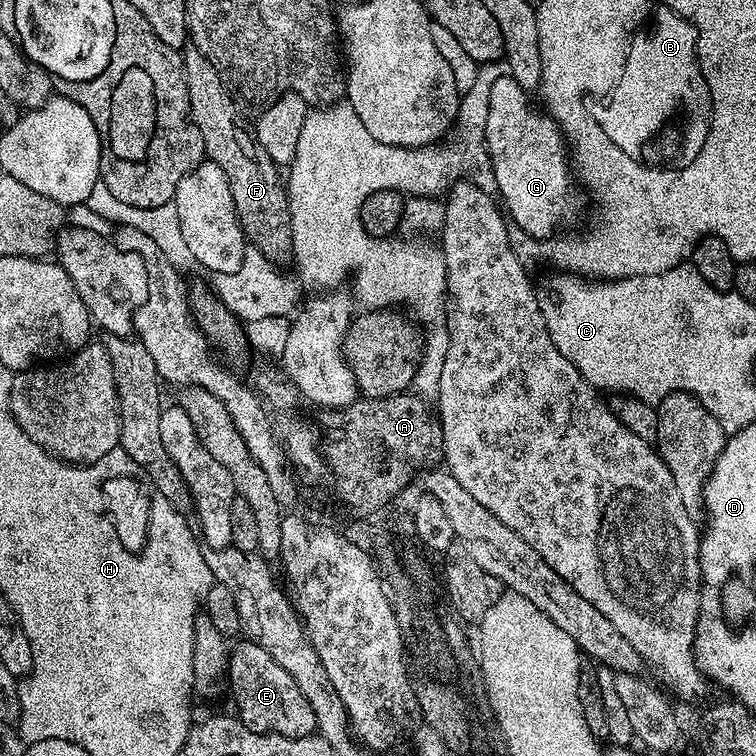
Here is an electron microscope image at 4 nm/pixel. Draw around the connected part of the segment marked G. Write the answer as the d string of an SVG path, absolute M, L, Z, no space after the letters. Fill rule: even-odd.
M512 76L497 79L491 87L485 142L492 140L492 149L488 152L490 158L496 156L495 191L510 213L511 223L533 240L546 240L567 229L564 227L568 219L576 212L577 185L563 132L547 111L532 105L528 96L531 96L529 89L518 86Z

